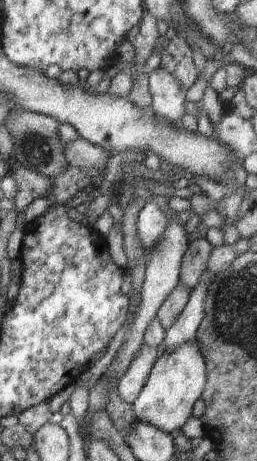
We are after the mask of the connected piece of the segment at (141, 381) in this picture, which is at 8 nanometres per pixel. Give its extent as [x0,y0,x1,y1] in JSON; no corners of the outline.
[117,343,158,405]

